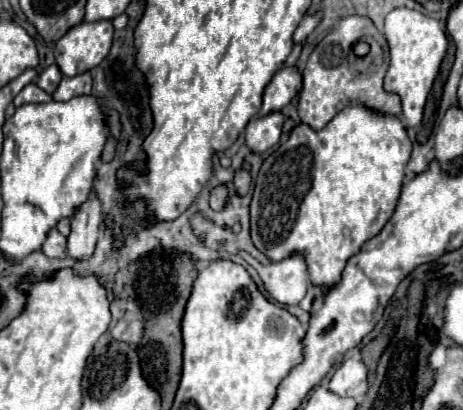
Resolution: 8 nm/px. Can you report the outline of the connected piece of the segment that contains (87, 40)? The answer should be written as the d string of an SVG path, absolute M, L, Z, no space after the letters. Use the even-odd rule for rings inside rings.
M82 21L70 27L54 47L56 65L68 77L90 71L108 55L112 35L112 21Z

